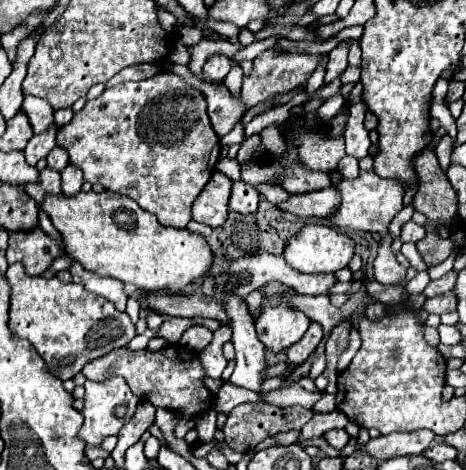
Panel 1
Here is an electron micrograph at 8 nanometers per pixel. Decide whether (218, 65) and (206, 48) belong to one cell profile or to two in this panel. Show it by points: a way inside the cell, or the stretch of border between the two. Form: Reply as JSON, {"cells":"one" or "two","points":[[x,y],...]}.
{"cells":"two","points":[[206,81],[206,77],[202,74],[202,66],[208,61],[208,58],[211,58],[214,54],[223,54],[229,56],[230,58]]}

